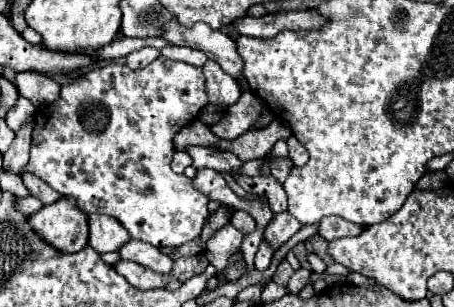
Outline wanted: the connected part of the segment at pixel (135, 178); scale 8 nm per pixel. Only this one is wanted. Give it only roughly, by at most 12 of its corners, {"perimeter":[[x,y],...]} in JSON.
{"perimeter":[[159,57],[61,85],[37,175],[133,239],[199,237],[209,199],[171,169],[207,103]]}

